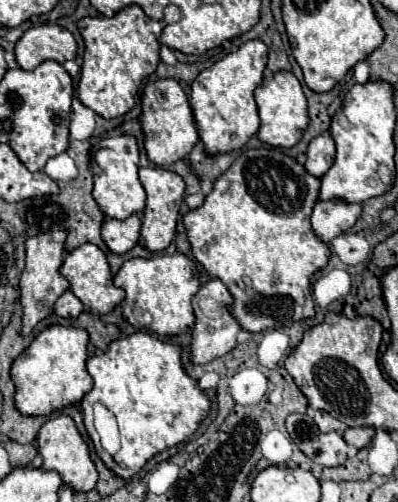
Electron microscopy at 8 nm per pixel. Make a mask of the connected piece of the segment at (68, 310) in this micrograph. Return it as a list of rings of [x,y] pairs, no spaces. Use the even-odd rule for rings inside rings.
[[[66,290],[54,306],[54,314],[60,318],[66,318],[66,320],[74,320],[82,310],[84,310],[84,304],[74,296],[72,290]]]

